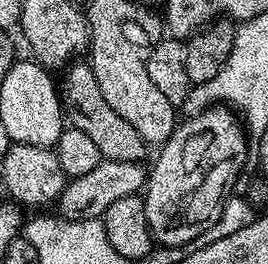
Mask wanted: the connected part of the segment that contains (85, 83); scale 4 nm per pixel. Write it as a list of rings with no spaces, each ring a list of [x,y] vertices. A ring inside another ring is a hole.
[[[76,60],[63,71],[62,105],[66,118],[73,126],[77,126],[98,148],[101,159],[118,160],[119,162],[143,163],[150,150],[150,143],[142,140],[142,136],[130,123],[122,120],[114,108],[110,108],[106,96],[102,96],[102,88],[98,88],[98,80],[94,76],[91,65],[87,61]]]

